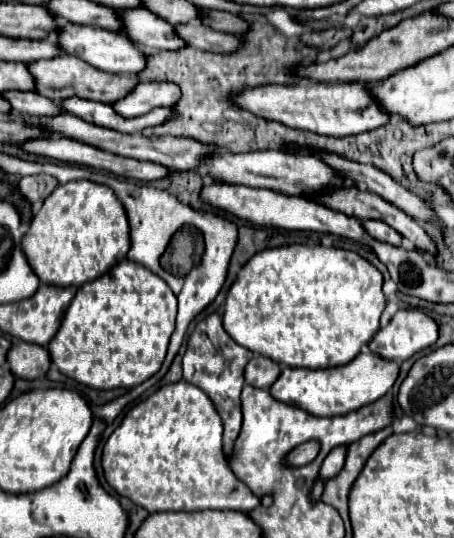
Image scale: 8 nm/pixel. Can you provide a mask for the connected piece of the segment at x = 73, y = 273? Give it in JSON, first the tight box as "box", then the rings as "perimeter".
{"box":[22,180,130,286],"perimeter":[[[78,180],[58,186],[42,204],[38,214],[30,222],[30,230],[22,236],[22,252],[28,256],[28,264],[40,282],[50,286],[82,286],[96,280],[108,268],[126,258],[130,248],[130,226],[126,212],[116,194],[102,184],[90,180]]]}

